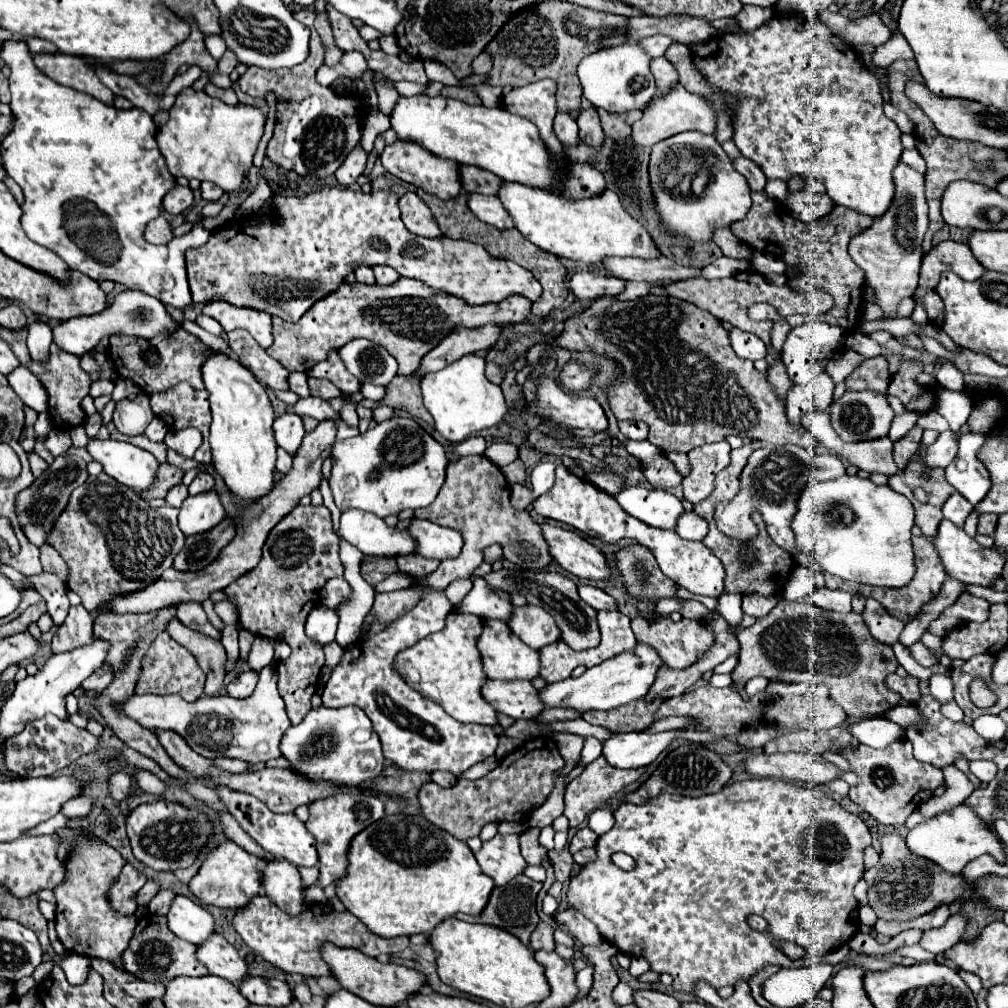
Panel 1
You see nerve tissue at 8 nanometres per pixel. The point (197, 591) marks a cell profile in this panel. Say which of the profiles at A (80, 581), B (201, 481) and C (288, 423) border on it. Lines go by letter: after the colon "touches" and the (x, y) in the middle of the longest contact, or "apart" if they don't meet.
A: touches (136, 590)
B: touches (211, 475)
C: touches (300, 445)

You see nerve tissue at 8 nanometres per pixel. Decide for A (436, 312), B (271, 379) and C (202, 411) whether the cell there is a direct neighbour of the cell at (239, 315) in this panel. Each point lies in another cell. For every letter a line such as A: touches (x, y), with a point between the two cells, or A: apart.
A: touches (271, 333)
B: touches (250, 334)
C: apart

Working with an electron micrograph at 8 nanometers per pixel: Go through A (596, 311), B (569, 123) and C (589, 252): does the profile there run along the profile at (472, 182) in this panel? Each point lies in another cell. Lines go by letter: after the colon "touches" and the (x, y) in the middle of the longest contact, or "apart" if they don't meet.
A: apart
B: apart
C: touches (499, 187)

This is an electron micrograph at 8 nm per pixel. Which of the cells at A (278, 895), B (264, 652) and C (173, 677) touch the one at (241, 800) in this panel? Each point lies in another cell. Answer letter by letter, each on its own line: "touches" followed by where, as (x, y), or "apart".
A: touches (290, 862)
B: apart
C: apart

